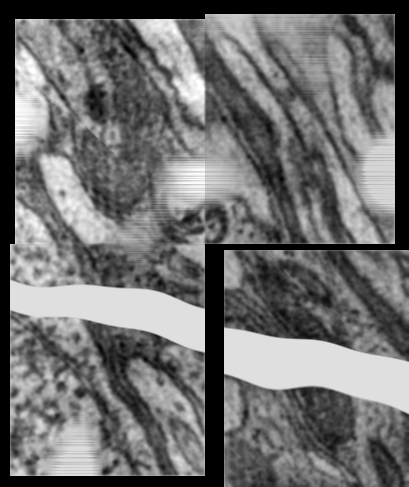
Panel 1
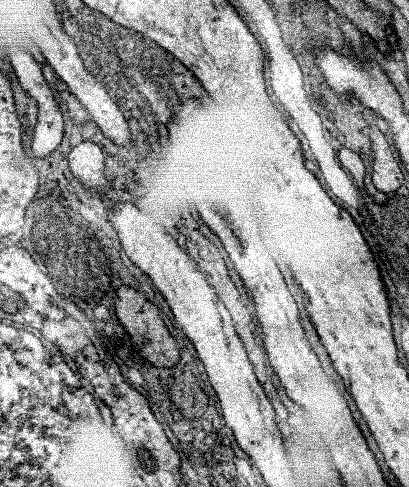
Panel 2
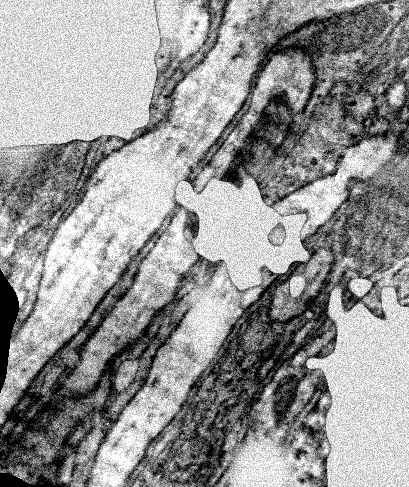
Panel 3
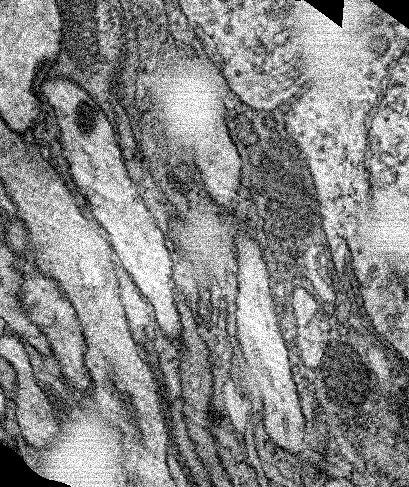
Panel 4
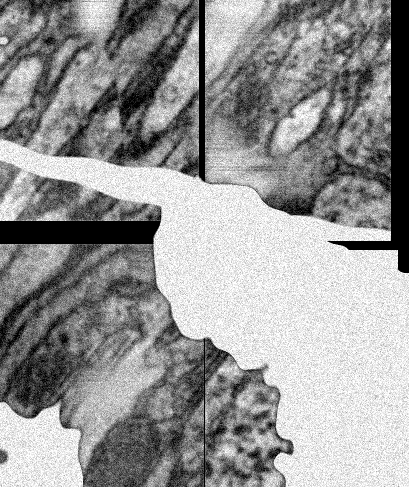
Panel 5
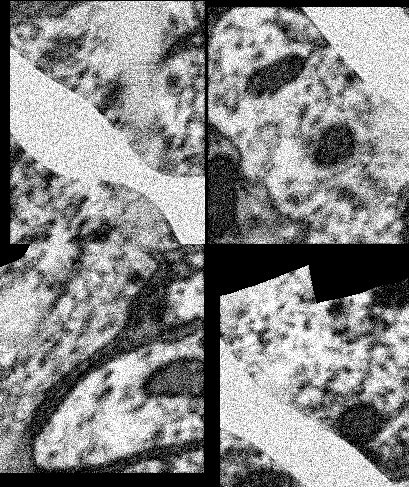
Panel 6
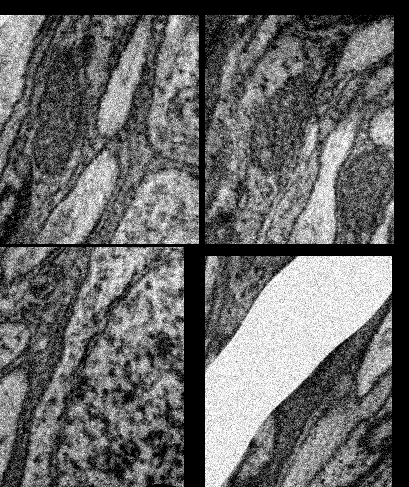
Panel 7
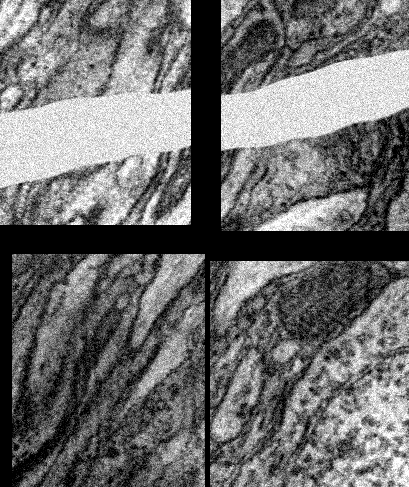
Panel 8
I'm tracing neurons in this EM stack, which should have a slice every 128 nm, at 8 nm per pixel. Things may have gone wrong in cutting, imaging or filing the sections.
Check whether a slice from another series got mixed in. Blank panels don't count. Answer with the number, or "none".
6

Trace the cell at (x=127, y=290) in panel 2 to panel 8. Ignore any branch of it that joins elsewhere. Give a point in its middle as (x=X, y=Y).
(x=243, y=395)

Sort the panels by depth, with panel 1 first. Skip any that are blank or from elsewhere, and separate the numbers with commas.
1, 7, 5, 4, 8, 3, 2

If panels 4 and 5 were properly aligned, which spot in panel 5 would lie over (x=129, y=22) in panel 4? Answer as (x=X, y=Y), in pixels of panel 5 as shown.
(x=343, y=10)

